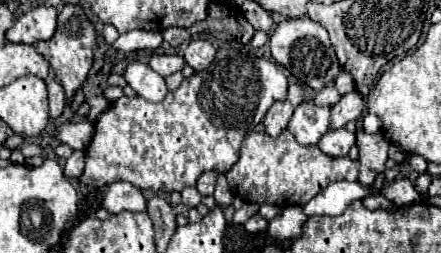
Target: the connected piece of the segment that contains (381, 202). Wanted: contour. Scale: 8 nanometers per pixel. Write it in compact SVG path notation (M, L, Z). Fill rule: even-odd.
M370 194L362 200L362 204L370 210L394 210L394 204L390 204L390 200L382 194Z

